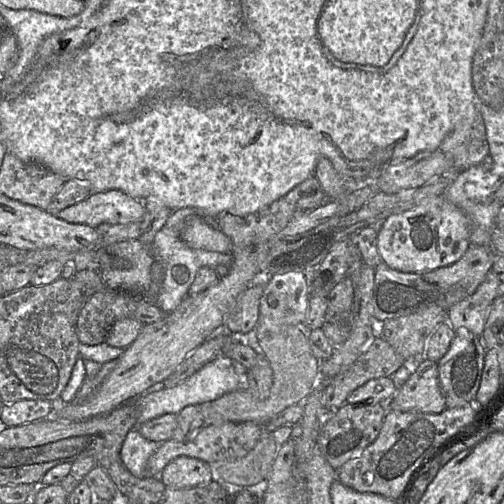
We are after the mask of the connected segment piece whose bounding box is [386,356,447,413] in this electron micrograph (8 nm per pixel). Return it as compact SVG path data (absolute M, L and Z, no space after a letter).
M424 356L419 359L416 370L386 405L388 409L424 413L445 410L446 400L439 383L437 363Z

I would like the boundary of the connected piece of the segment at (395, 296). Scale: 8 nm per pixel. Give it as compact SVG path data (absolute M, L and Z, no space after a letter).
M470 244L463 256L455 263L424 273L400 272L390 268L382 261L375 268L374 288L371 299L372 316L377 322L383 322L387 319L414 314L434 305L448 310L454 304L466 299L476 291L485 279L487 273L491 270L494 257L495 252L490 248Z

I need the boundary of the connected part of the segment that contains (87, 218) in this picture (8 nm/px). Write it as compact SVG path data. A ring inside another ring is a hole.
M118 189L91 194L85 200L61 210L58 217L75 224L96 228L102 223L139 222L145 214L143 199L134 198Z

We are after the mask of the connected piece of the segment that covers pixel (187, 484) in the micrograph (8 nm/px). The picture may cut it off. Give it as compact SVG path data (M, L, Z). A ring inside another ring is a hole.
M180 456L164 467L160 480L170 488L187 489L209 484L213 472L211 466L202 460Z

